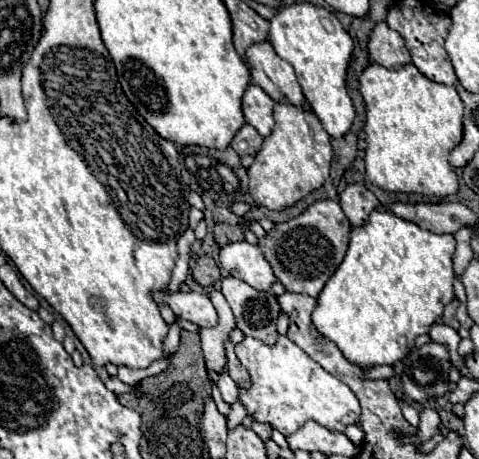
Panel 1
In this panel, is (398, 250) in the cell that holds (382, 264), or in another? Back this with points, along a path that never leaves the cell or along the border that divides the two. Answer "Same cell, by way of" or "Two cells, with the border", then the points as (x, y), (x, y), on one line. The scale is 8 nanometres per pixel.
Same cell, by way of (384, 239)

